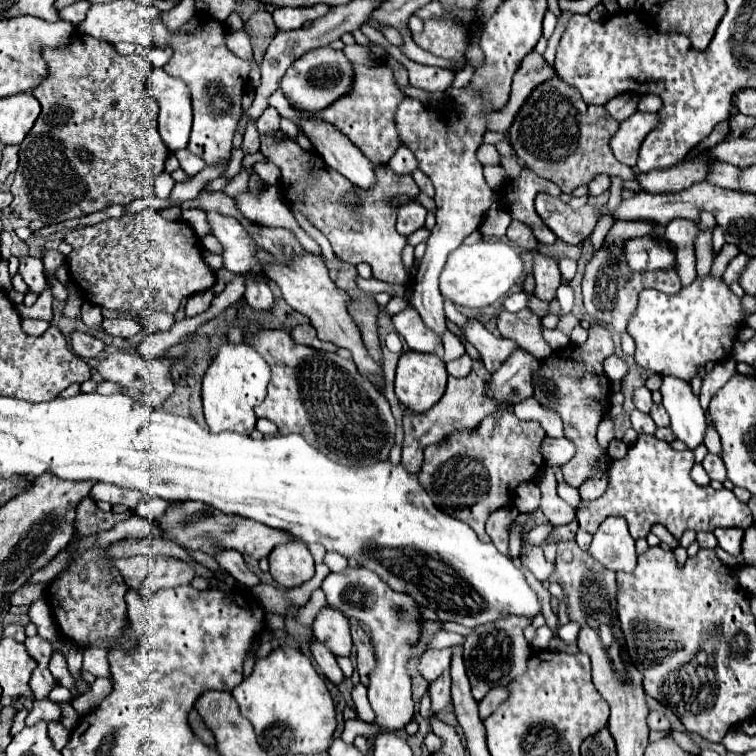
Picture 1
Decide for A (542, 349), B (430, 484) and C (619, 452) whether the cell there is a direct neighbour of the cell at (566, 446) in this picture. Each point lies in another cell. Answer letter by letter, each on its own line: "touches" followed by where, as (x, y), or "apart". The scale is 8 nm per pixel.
A: apart
B: touches (541, 452)
C: apart

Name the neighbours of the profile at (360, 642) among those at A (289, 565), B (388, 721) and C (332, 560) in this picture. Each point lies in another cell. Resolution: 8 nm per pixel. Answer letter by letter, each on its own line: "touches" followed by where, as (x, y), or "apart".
A: apart
B: touches (373, 654)
C: apart

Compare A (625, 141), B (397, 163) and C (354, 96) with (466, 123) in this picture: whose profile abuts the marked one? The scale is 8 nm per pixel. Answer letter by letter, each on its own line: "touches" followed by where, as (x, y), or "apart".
A: apart
B: touches (414, 154)
C: touches (395, 121)

